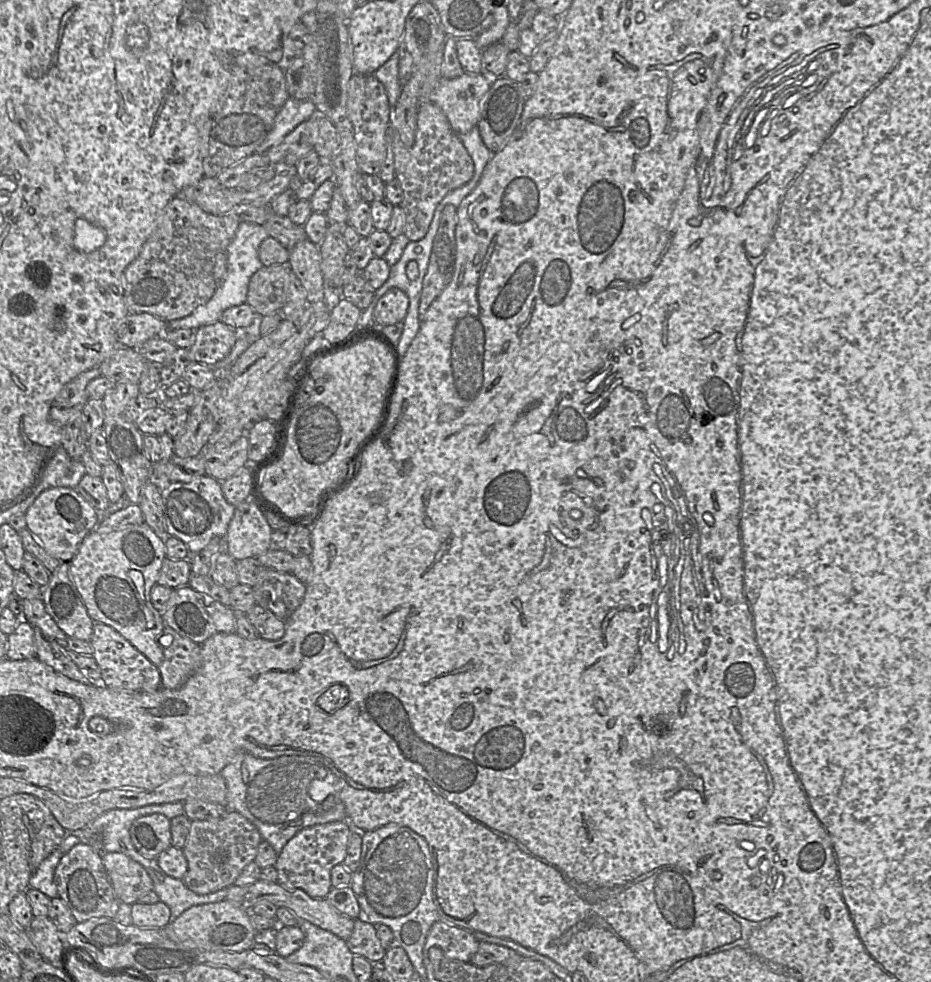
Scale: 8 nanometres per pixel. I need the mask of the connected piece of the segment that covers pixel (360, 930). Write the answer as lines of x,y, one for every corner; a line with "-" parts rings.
364,919
354,921
347,945
354,955
363,956
372,963
380,963
387,950
377,936
375,925

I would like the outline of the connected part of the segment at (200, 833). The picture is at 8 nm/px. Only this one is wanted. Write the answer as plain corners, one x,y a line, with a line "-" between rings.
228,810
218,819
191,821
187,840
182,848
188,863
183,883
200,895
233,885
242,870
256,858
261,841
262,836
257,828
233,810

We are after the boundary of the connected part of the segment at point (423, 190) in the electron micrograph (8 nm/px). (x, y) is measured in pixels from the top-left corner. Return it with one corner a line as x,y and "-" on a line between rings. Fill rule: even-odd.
432,102
419,105
414,144
406,147
398,132
393,155
396,180
404,195
399,205
406,215
404,235
410,241
418,241
427,235
436,208
444,197
472,179
474,163
443,111

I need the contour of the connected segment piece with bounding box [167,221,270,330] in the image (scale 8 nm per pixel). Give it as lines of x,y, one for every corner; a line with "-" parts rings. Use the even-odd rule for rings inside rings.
240,221
236,233
226,247
227,266
226,275
221,284
218,285
212,298
205,304
197,307
190,315
167,322
170,330
191,329
220,321
223,312
231,307
246,303
248,285
252,275
264,265
261,262
258,250
260,244
270,237
263,225

